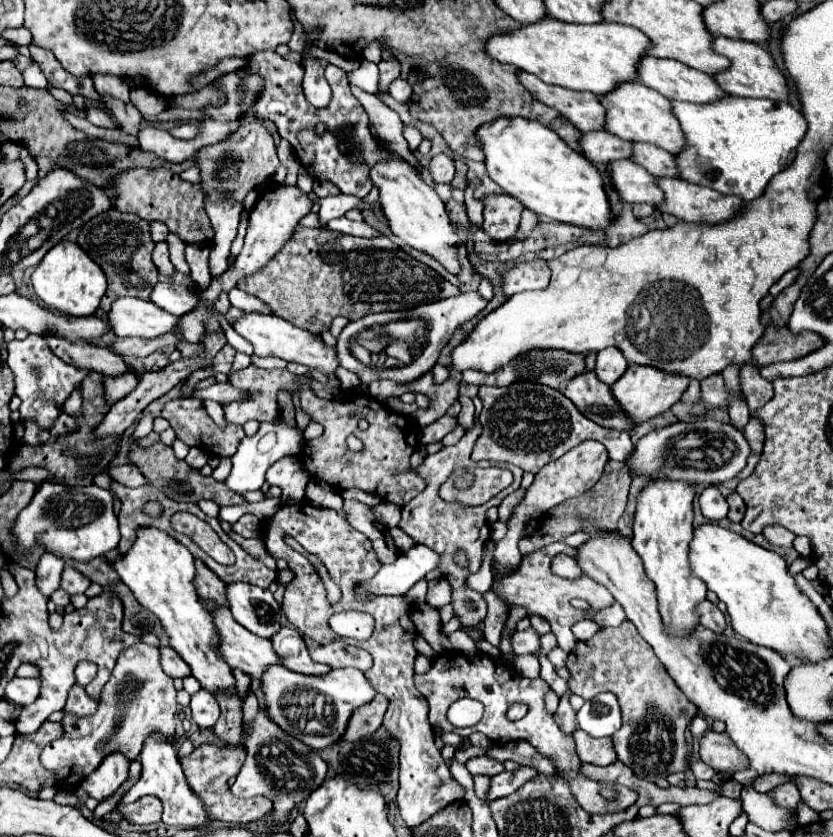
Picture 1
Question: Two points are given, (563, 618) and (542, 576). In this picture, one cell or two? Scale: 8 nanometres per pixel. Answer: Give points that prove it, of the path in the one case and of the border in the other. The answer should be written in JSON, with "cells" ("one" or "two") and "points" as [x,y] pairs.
{"cells":"one","points":[[559,613]]}

